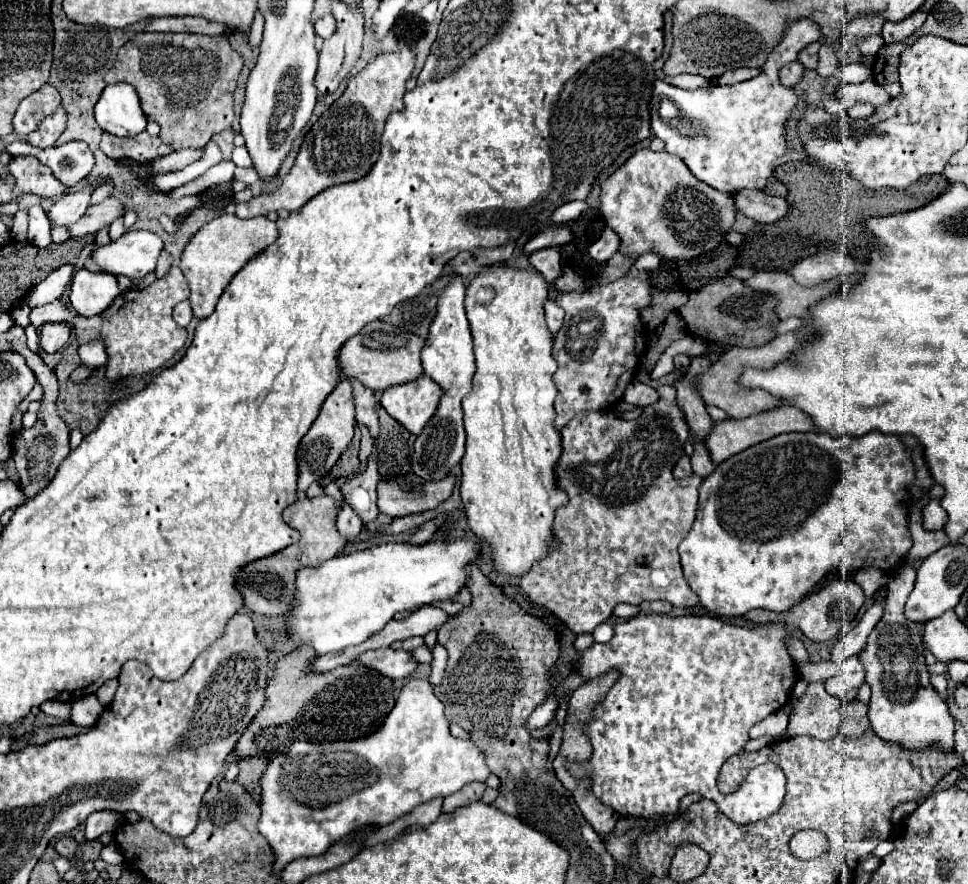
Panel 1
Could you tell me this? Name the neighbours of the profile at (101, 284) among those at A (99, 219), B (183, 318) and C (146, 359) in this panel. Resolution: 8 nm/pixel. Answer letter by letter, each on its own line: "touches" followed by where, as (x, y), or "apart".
A: apart
B: apart
C: touches (95, 314)

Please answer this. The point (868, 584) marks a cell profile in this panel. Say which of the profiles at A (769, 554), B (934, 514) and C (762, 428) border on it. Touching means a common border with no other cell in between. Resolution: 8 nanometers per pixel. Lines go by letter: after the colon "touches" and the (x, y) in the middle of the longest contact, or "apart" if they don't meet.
A: touches (874, 567)
B: apart
C: apart

